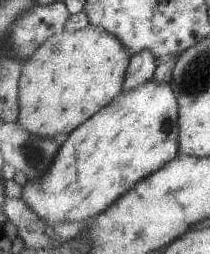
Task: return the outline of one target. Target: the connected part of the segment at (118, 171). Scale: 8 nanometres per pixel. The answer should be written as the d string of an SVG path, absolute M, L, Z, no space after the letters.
M155 79L148 83L141 85L131 92L122 92L116 99L113 99L104 109L95 113L88 121L85 121L78 129L75 129L69 136L62 141L56 157L53 159L53 164L40 177L28 179L23 187L23 200L46 221L52 223L66 223L66 222L86 222L87 220L95 218L98 213L102 213L104 209L108 209L110 205L118 201L120 196L123 196L129 189L132 189L140 180L144 180L150 174L162 169L166 164L175 160L181 153L181 137L179 125L179 101L177 100L177 93L170 84L158 84Z

